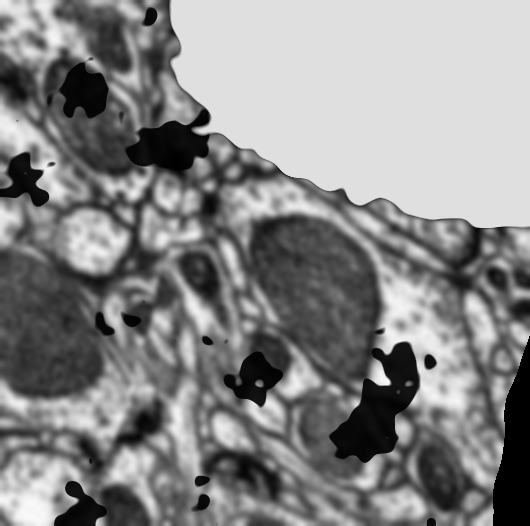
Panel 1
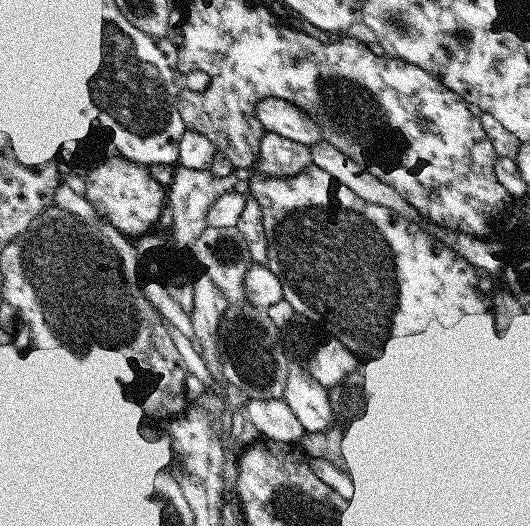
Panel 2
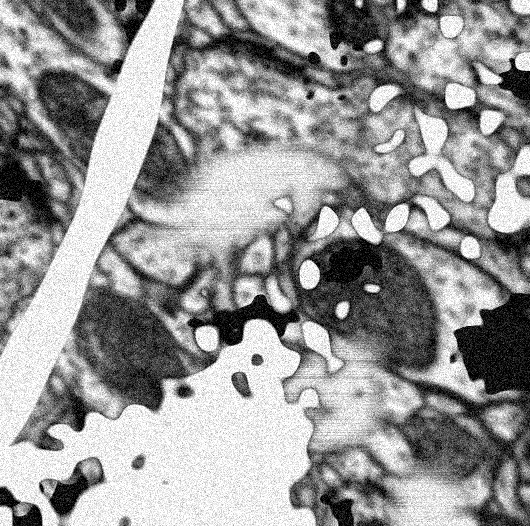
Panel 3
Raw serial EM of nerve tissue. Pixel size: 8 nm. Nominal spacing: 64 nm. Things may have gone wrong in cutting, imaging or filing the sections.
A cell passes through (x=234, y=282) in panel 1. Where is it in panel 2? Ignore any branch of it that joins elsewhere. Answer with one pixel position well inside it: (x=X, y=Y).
(x=251, y=226)

